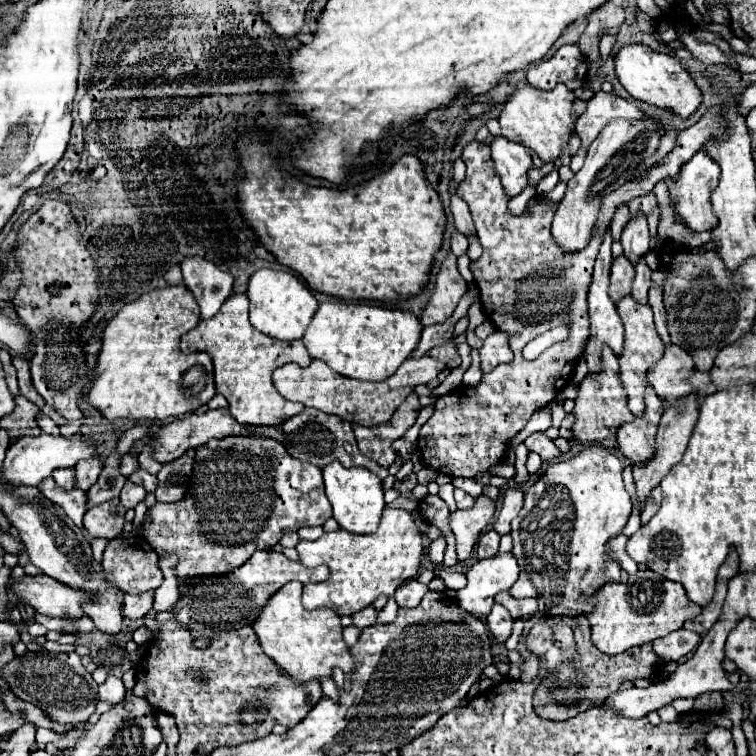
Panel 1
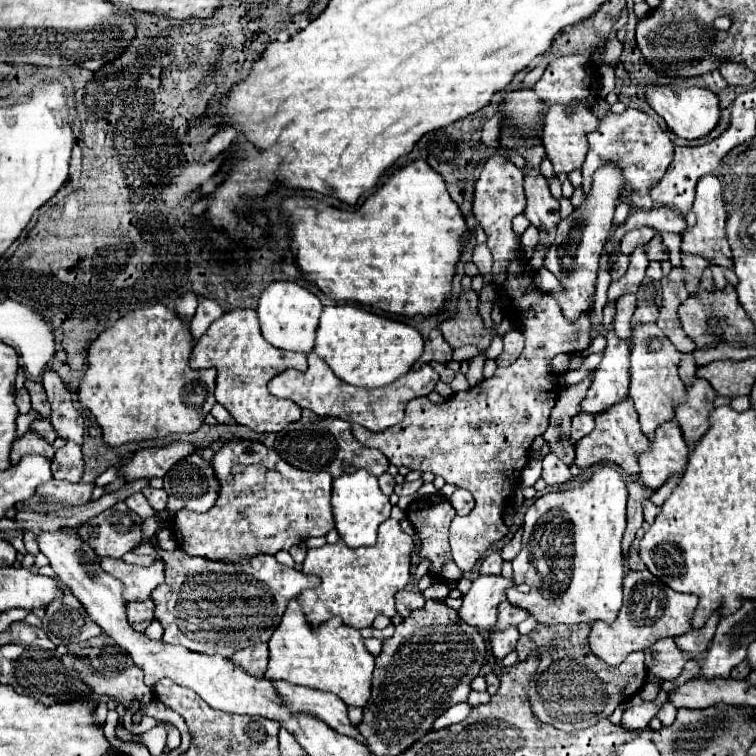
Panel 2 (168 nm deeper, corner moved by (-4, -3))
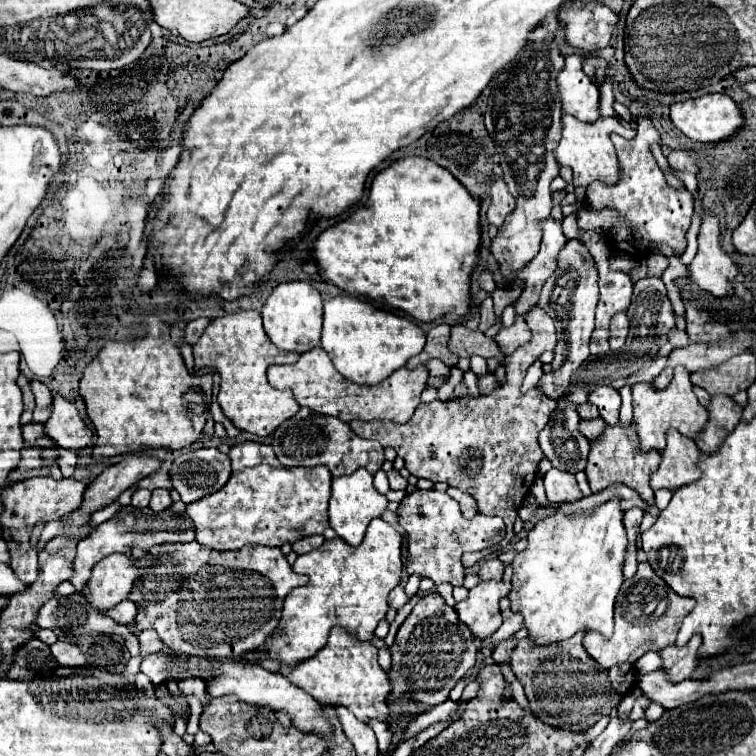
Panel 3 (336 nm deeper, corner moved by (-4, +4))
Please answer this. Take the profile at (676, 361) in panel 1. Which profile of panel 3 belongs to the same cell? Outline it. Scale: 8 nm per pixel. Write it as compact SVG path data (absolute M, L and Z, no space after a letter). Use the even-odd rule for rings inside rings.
M725 394L711 396L711 402L709 402L707 410L709 410L709 422L703 426L703 432L697 434L697 438L695 438L697 448L703 454L709 454L709 452L717 450L717 446L723 442L723 438L741 420L741 412L743 412L743 408L739 404L735 404Z

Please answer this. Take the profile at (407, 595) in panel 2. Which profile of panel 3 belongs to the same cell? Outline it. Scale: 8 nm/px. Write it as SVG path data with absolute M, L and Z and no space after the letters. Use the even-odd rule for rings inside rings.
M395 586L395 588L391 590L391 594L389 594L389 606L391 606L393 610L399 610L399 608L405 606L407 602L409 602L409 596L405 594L403 586Z

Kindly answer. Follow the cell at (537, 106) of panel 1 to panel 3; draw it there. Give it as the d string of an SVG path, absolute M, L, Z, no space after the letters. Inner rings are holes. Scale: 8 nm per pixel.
M563 114L561 118L561 140L555 148L555 158L559 166L569 166L573 170L573 184L575 186L589 186L593 180L601 180L605 184L615 184L619 180L619 164L613 144L609 142L609 134L617 133L626 139L636 135L632 127L619 124L617 118L599 118L593 124L579 122L577 118Z

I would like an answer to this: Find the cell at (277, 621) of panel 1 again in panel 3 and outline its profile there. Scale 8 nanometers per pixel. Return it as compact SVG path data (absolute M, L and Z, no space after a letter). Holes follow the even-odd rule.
M335 626L329 634L327 646L323 646L313 658L307 658L289 668L289 664L279 662L279 672L289 678L291 684L303 688L317 702L323 704L341 704L347 706L357 718L367 722L369 718L385 720L387 710L387 694L391 692L387 672L377 664L377 648L371 642L357 640L351 632L341 626Z

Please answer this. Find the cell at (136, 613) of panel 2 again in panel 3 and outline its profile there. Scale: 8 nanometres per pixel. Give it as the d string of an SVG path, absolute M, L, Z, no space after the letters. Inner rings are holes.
M125 600L125 602L119 602L117 606L109 608L105 614L111 616L119 624L133 624L133 620L137 616L137 604L133 600Z

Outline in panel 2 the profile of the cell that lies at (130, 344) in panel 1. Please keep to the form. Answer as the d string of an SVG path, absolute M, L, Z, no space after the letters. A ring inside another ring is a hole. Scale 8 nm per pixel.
M153 305L153 307L147 307L147 309L139 309L137 313L129 313L125 317L121 317L111 329L103 331L89 347L89 353L87 353L87 371L79 383L79 401L89 407L89 411L95 415L101 431L103 431L103 441L109 445L109 447L121 447L121 445L127 445L127 443L137 443L137 441L149 441L149 439L167 439L167 437L175 437L175 435L183 435L183 433L193 433L193 431L199 431L199 427L203 425L205 417L209 415L211 407L215 405L215 397L213 397L213 391L215 391L215 369L203 369L203 371L195 371L189 367L189 353L191 353L191 347L193 347L193 337L189 333L189 323L181 321L179 315L171 309L167 309L165 305Z

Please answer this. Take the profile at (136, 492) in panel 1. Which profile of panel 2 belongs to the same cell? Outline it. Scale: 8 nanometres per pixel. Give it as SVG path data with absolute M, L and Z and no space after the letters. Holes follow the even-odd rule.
M135 493L135 495L131 495L125 503L129 505L129 509L131 509L133 513L141 515L143 519L147 519L147 517L153 517L153 515L155 515L153 507L147 503L147 499L143 497L143 493Z

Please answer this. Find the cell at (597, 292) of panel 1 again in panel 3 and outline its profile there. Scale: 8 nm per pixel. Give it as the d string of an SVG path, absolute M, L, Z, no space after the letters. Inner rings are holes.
M597 386L597 388L589 394L589 402L599 408L601 418L603 418L607 424L619 422L621 396L619 396L619 390L617 390L617 388L613 388L613 386Z

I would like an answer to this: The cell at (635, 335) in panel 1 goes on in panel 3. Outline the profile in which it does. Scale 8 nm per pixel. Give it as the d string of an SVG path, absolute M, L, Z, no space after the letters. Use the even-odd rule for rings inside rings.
M677 366L673 372L673 380L665 390L657 390L653 382L637 382L633 388L633 416L637 422L637 434L641 440L641 450L663 450L665 448L665 432L669 428L679 430L681 434L695 438L695 434L701 430L701 426L707 422L707 410L699 404L691 390L689 372L683 366Z

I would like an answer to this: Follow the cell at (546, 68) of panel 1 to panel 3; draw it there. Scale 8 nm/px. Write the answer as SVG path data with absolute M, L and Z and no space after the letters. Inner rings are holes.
M565 56L565 66L557 76L563 112L581 122L595 122L599 114L599 88L581 68L581 56Z

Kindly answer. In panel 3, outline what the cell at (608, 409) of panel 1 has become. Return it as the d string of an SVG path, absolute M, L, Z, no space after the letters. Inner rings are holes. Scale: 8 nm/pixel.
M633 420L629 426L623 426L621 422L617 422L617 426L605 426L603 434L595 440L591 440L591 452L587 458L587 480L593 492L599 492L603 488L607 488L609 484L621 482L633 490L637 490L641 494L643 500L647 500L649 504L653 504L653 490L649 486L649 476L651 472L659 466L661 462L661 452L659 450L647 450L641 452L639 450L639 438L637 438L637 430L633 426Z

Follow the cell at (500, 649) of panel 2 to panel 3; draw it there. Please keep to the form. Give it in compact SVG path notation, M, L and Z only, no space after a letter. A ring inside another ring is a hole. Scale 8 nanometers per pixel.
M511 636L511 638L507 638L507 640L503 640L501 644L497 644L495 646L495 650L493 650L493 660L499 664L499 662L509 662L509 656L511 656L511 650L515 648L515 636Z

